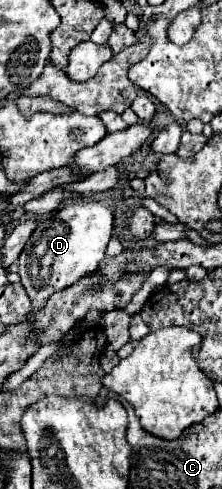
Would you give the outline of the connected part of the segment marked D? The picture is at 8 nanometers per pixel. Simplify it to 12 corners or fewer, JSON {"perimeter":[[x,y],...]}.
{"perimeter":[[77,197],[39,219],[17,265],[35,307],[105,259],[113,211]]}

